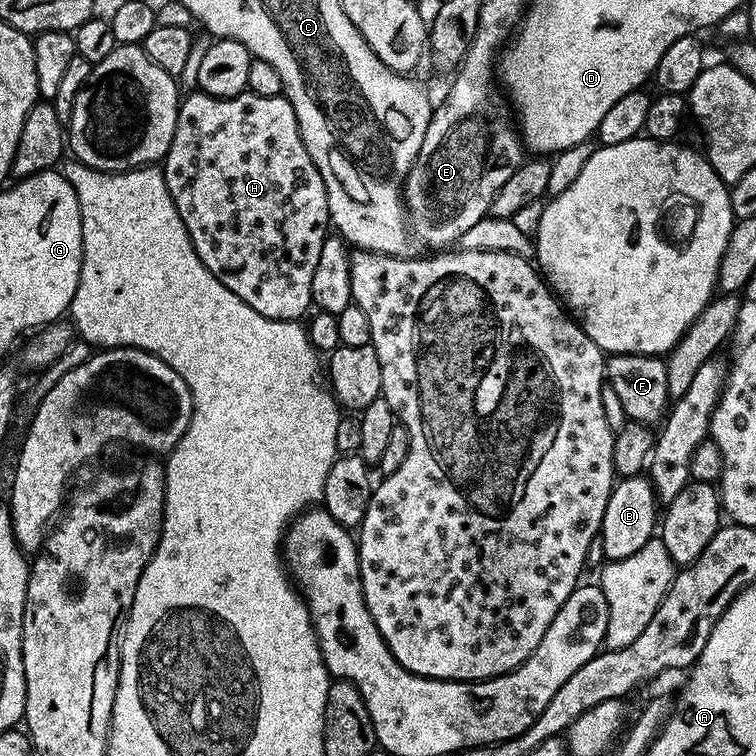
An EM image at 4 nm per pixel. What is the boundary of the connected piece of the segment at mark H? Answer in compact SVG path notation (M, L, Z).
M199 90L187 93L180 102L174 142L170 142L170 150L164 155L162 171L166 178L166 190L170 190L170 198L174 198L174 206L190 234L190 242L194 242L194 250L198 250L198 258L202 258L206 270L210 270L210 274L214 274L214 278L218 278L226 290L234 290L234 294L238 294L246 306L254 306L254 310L266 318L299 321L309 315L308 308L313 307L314 270L322 255L322 246L330 235L328 195L326 182L322 182L322 174L318 174L318 166L314 166L314 158L310 158L306 150L306 142L302 142L298 118L287 96L263 96L247 90L239 92L234 98L214 98Z

